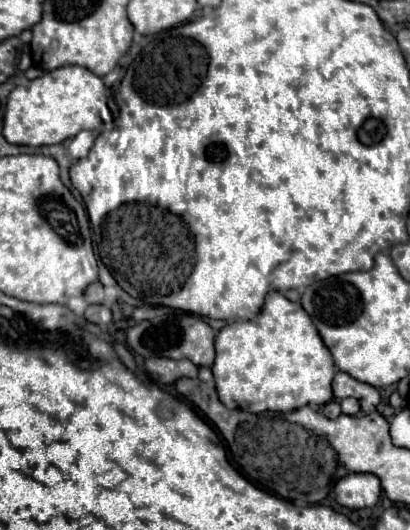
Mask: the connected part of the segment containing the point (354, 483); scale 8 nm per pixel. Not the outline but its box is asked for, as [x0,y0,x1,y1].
[334,473,380,509]

